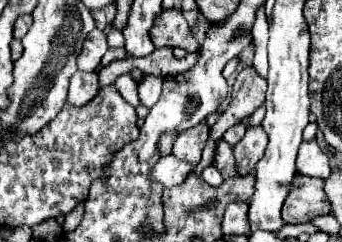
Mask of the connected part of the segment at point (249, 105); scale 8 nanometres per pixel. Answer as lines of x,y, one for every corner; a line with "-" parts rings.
250,65
250,67
244,67
238,77
236,77
236,83
232,87
232,101
228,105
228,109
220,115
220,119
212,125
210,129
210,139
204,147
204,153
202,153
202,161
200,165
194,169
196,175
202,173
204,167
212,165
212,157
214,157
214,141
222,139
222,133
244,121
246,117
250,117
262,103
264,103
264,97
266,97
266,79
258,75
258,71

